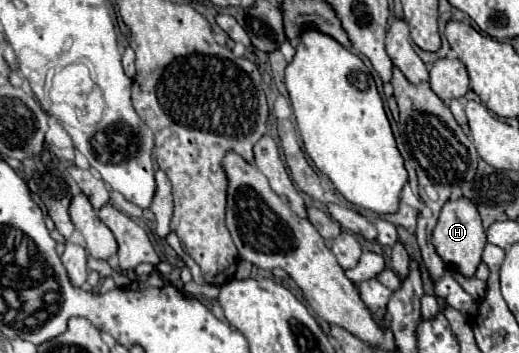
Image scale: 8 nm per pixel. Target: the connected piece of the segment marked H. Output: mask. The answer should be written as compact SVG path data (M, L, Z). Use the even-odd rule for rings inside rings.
M467 198L445 202L445 206L441 208L437 226L433 230L433 246L435 246L437 254L441 256L441 260L449 268L455 268L463 276L471 278L471 276L475 276L475 270L481 264L481 254L483 254L485 244L487 244L485 230L481 226L481 218L479 218L479 212L475 210L475 206L471 206L471 202L467 202Z

